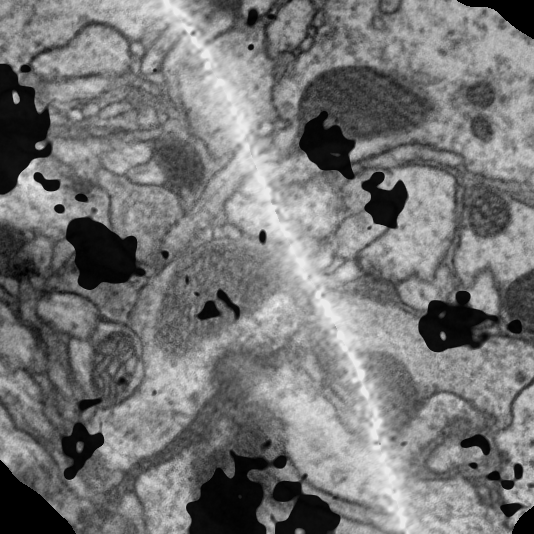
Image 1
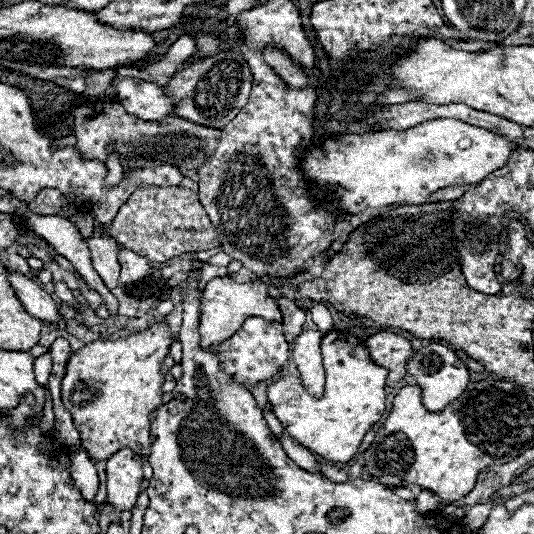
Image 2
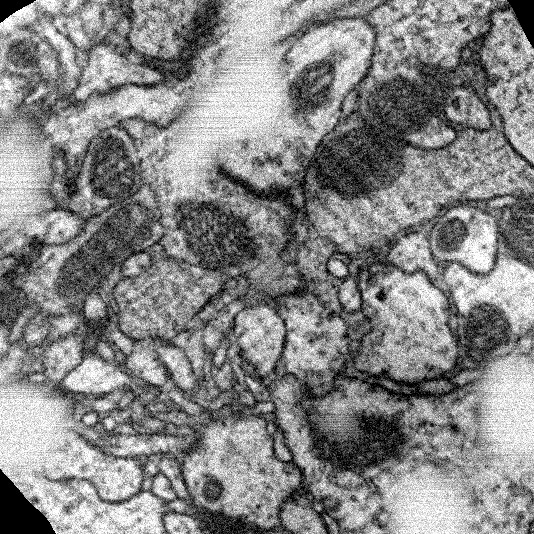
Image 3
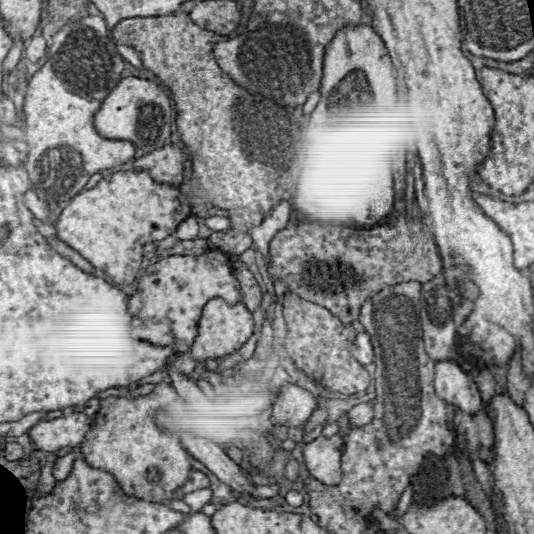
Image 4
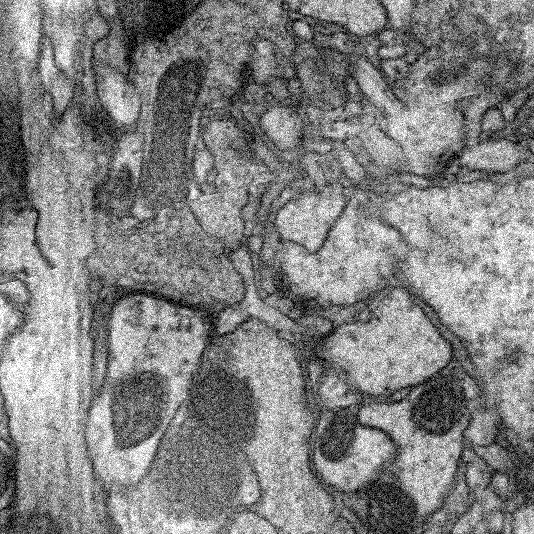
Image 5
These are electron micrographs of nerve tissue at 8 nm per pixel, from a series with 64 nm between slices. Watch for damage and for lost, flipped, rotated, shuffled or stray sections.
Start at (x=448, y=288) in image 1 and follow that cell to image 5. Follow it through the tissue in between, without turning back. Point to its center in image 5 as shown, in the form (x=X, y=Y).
(x=335, y=392)

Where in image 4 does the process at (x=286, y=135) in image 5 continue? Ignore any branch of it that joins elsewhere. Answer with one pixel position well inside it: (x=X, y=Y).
(x=295, y=404)

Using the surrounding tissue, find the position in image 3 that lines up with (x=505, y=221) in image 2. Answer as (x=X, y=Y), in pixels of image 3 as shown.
(x=415, y=76)

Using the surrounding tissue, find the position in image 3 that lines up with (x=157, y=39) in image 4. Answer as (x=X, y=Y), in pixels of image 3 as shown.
(x=500, y=171)

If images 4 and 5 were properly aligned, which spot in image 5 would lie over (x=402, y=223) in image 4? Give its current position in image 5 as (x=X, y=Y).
(x=109, y=290)

